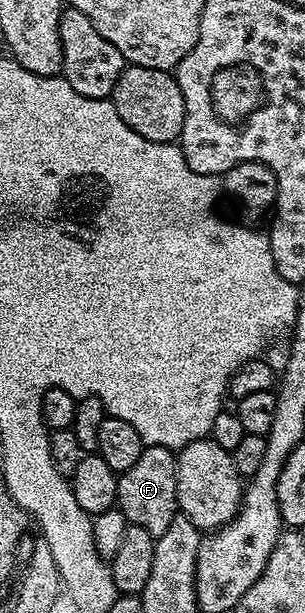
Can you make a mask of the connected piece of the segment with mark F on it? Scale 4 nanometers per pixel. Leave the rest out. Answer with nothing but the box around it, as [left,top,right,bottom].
[116,446,179,537]

